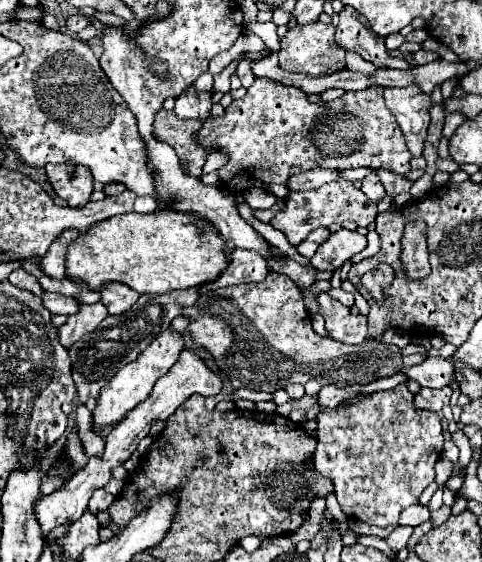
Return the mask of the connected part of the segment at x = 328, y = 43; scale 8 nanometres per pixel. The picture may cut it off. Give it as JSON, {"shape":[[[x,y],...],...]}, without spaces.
{"shape":[[[320,21],[312,25],[294,25],[288,29],[284,39],[280,41],[280,69],[290,73],[308,73],[312,77],[324,77],[344,69],[344,49],[336,45],[336,27],[324,25]]]}

